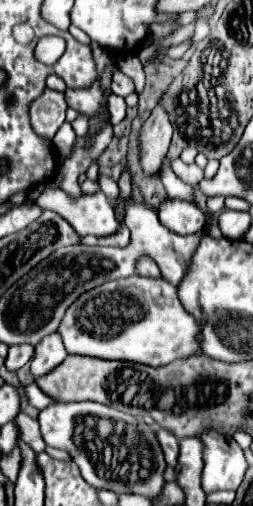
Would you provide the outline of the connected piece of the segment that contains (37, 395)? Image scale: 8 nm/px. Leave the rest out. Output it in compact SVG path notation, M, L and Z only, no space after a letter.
M30 384L30 386L26 386L24 388L24 396L26 396L26 400L28 400L28 404L32 404L34 408L38 408L38 410L42 410L42 408L46 408L48 404L52 404L54 400L52 398L48 398L36 384Z

